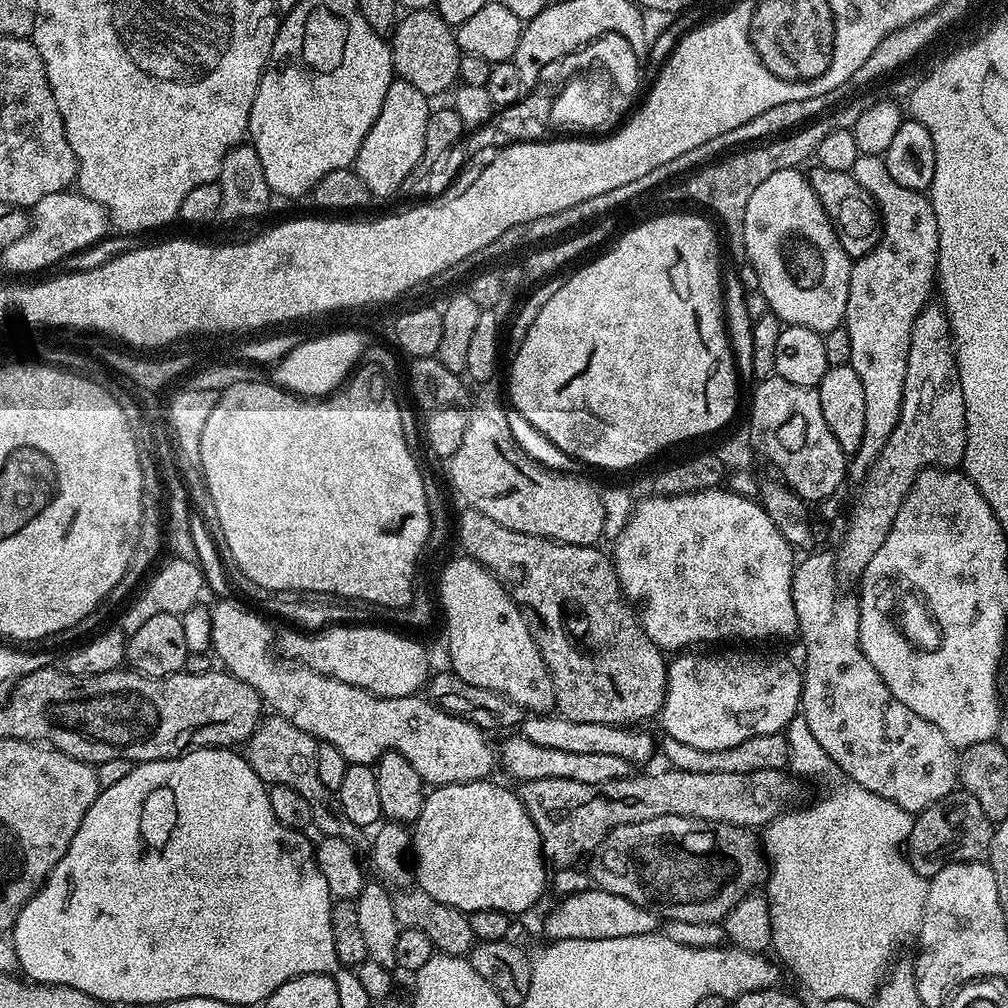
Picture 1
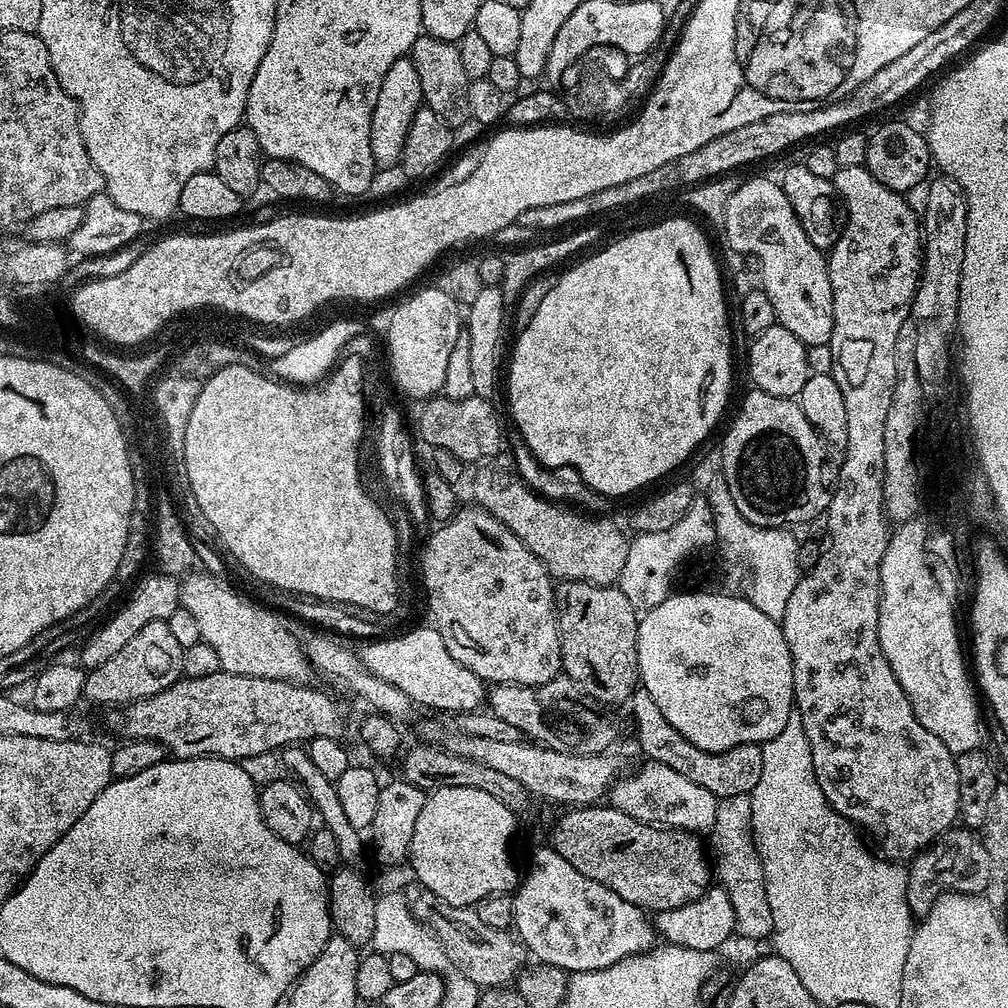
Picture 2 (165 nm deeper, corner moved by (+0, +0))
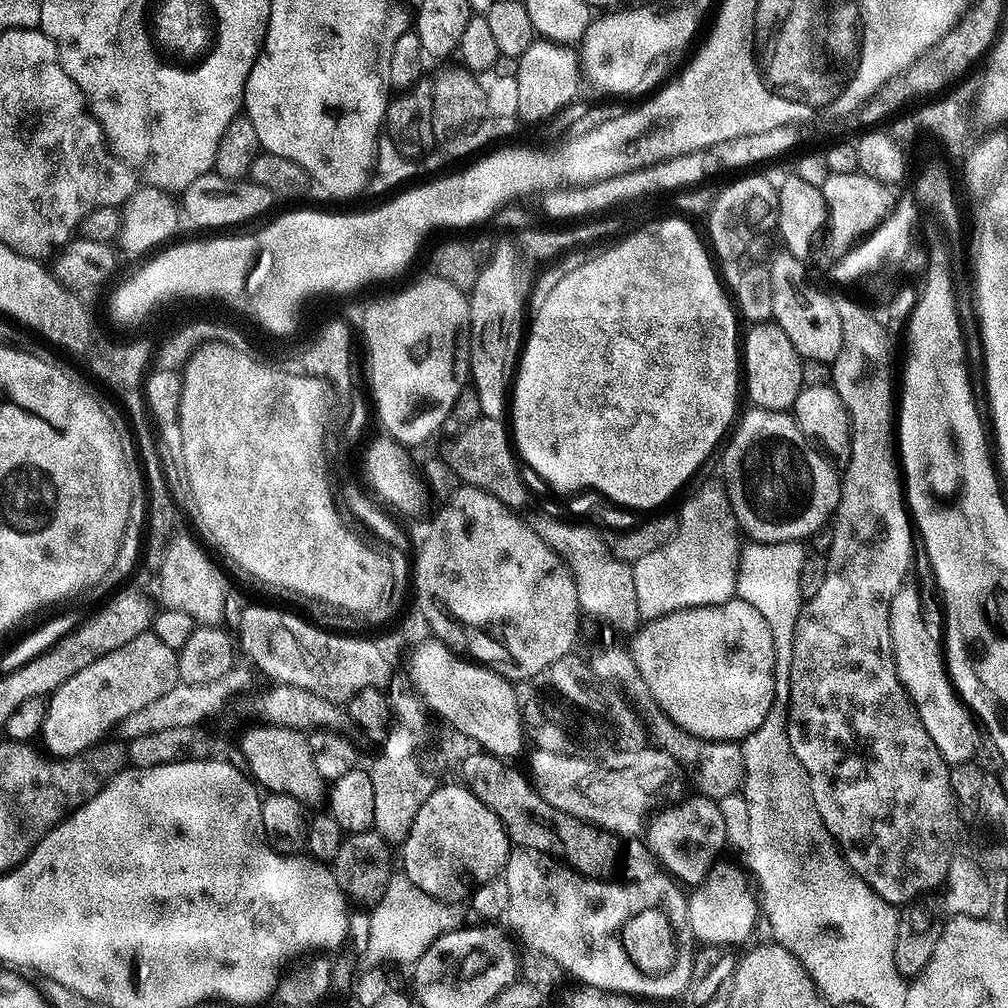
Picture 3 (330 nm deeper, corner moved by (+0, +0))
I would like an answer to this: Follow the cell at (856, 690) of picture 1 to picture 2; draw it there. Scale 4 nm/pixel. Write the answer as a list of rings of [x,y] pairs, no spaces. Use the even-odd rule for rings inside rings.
[[[846,166],[845,168],[839,168],[834,177],[834,183],[836,185],[837,197],[842,201],[842,208],[848,211],[848,221],[843,221],[842,231],[837,235],[830,251],[826,256],[826,263],[828,266],[828,273],[830,274],[830,286],[832,287],[832,309],[834,310],[834,326],[832,327],[832,338],[831,343],[834,345],[836,354],[836,368],[838,369],[838,376],[840,379],[840,389],[842,390],[842,398],[846,398],[846,430],[848,431],[848,445],[845,446],[842,453],[842,459],[844,461],[840,464],[840,473],[836,476],[836,484],[834,480],[834,487],[831,489],[832,501],[828,504],[828,510],[826,513],[826,521],[828,520],[828,548],[826,544],[826,555],[823,557],[821,563],[815,564],[814,567],[808,572],[803,573],[800,577],[800,581],[794,586],[794,590],[790,594],[790,600],[786,602],[786,608],[784,610],[784,618],[782,621],[782,627],[784,629],[784,637],[786,638],[786,646],[790,646],[790,658],[792,659],[792,665],[794,666],[794,694],[796,699],[794,701],[795,711],[799,712],[802,718],[802,726],[806,730],[806,738],[810,742],[810,750],[812,751],[812,761],[814,762],[814,774],[816,775],[816,781],[818,786],[822,790],[822,794],[826,794],[829,804],[832,805],[838,814],[845,816],[847,820],[851,820],[853,824],[859,826],[865,833],[872,832],[874,839],[880,843],[879,851],[883,853],[887,859],[893,862],[908,862],[911,861],[912,857],[916,855],[917,852],[921,852],[924,848],[927,848],[929,844],[932,844],[939,838],[944,832],[948,831],[949,828],[953,827],[957,823],[958,817],[960,815],[960,799],[958,798],[958,770],[956,769],[956,756],[950,751],[946,746],[942,746],[942,742],[938,742],[938,738],[934,738],[934,734],[930,734],[930,730],[926,730],[926,726],[922,726],[918,722],[918,718],[914,714],[914,710],[910,706],[910,702],[906,698],[906,694],[902,690],[902,686],[896,678],[894,678],[894,672],[890,670],[890,664],[886,662],[886,658],[882,654],[880,649],[880,643],[878,642],[878,610],[880,609],[880,563],[882,562],[882,554],[886,554],[886,546],[888,545],[888,538],[890,535],[890,521],[884,511],[884,435],[886,434],[886,414],[890,414],[890,402],[894,398],[894,386],[896,385],[896,343],[900,337],[900,331],[902,326],[906,322],[908,317],[908,312],[912,309],[912,299],[916,297],[916,287],[920,284],[920,269],[922,267],[922,220],[916,212],[907,204],[905,197],[898,192],[892,192],[886,187],[882,182],[878,182],[874,177],[868,173],[867,167],[864,166]]]

